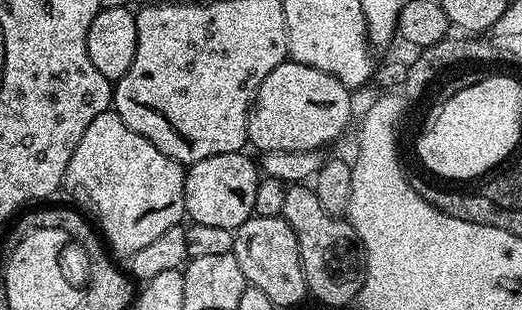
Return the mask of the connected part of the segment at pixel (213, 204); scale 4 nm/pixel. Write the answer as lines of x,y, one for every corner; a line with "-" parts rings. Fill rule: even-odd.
245,151
216,154
186,168
184,202
186,216
193,223
204,226
224,226
236,230
245,220
254,215
256,186
260,179
260,168
246,157

